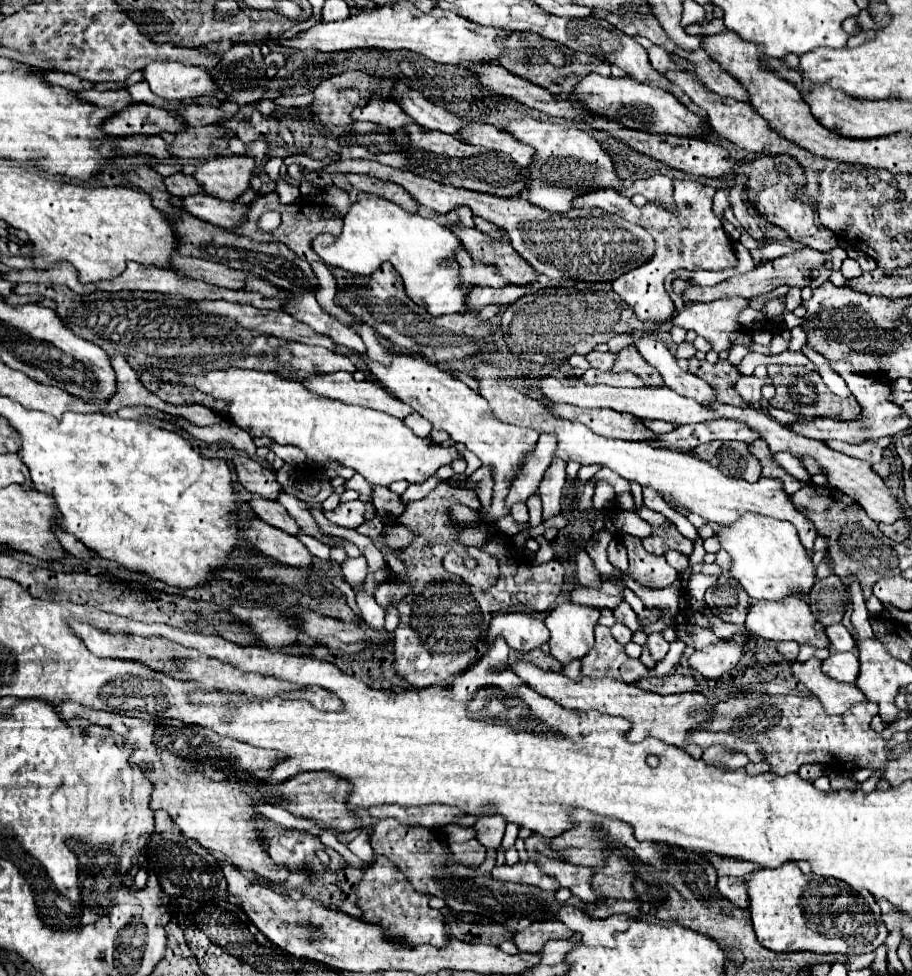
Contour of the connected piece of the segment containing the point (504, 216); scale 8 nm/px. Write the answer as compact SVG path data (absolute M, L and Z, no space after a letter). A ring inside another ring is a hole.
M349 159L337 161L323 169L325 173L363 173L381 181L393 181L409 191L427 209L445 215L453 207L467 205L473 215L479 215L509 233L515 251L537 271L549 279L575 281L615 281L633 267L645 263L653 255L653 237L639 225L627 223L619 215L601 213L601 209L569 209L567 213L551 213L519 199L495 199L495 195L479 195L477 191L463 191L451 185L441 185L431 179L413 175L411 171L393 169L377 161Z

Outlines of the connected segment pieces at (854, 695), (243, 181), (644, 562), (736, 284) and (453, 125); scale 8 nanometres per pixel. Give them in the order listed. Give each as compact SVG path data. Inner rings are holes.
M817 657L805 663L799 663L799 661L791 663L791 671L799 683L803 683L815 697L819 697L819 701L823 703L829 715L841 715L851 705L865 701L865 695L857 687L829 679L821 671L821 661Z
M215 157L197 165L193 179L207 195L235 201L247 187L255 161L251 157Z
M623 535L623 545L629 553L629 573L643 587L669 587L679 581L679 571L673 569L665 557L651 555L643 549L639 537Z
M837 247L837 251L815 251L815 249L801 249L793 255L785 255L785 257L779 257L775 261L767 261L765 265L759 265L755 271L751 273L745 273L745 275L735 275L735 277L729 277L713 287L699 287L699 285L689 285L683 293L683 297L687 301L711 301L711 299L719 299L719 297L725 297L725 295L741 295L745 299L749 297L755 297L755 295L761 295L761 293L767 293L767 291L773 291L775 287L779 285L789 285L789 287L819 287L821 283L825 283L829 279L829 275L841 267L841 263L845 261L847 257L847 251Z
M395 79L395 81L397 81L395 83L395 95L399 95L399 99L395 99L395 103L409 117L413 117L419 125L423 125L427 129L451 133L451 135L455 135L459 131L459 127L463 125L463 119L457 119L447 109L427 101L419 91L407 87L403 81L399 81L399 79Z

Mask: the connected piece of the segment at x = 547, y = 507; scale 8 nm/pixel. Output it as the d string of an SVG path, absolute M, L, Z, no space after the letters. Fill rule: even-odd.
M553 459L539 485L539 495L543 499L543 521L561 513L563 487L565 487L565 463L561 459Z

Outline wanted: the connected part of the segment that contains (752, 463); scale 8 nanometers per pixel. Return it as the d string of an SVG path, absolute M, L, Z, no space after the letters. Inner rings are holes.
M727 441L727 443L707 443L695 449L707 461L719 461L719 469L731 477L741 477L747 481L757 481L761 475L761 463L749 453L743 441Z

